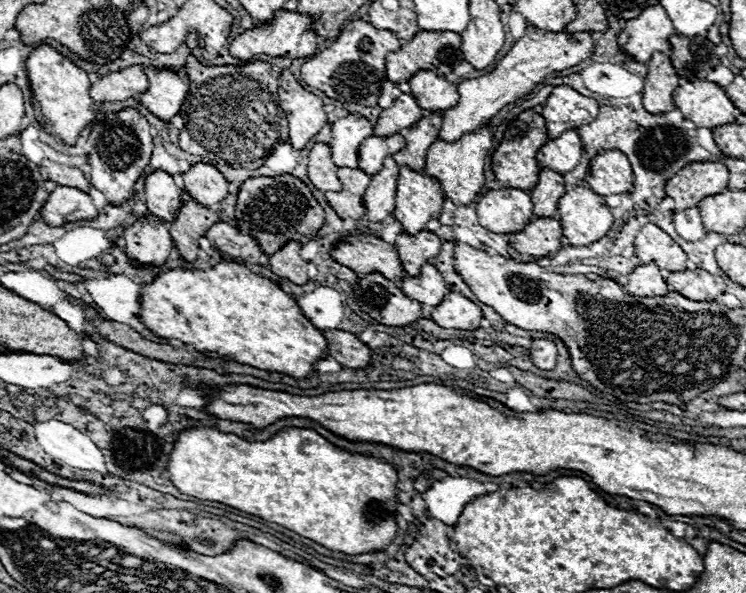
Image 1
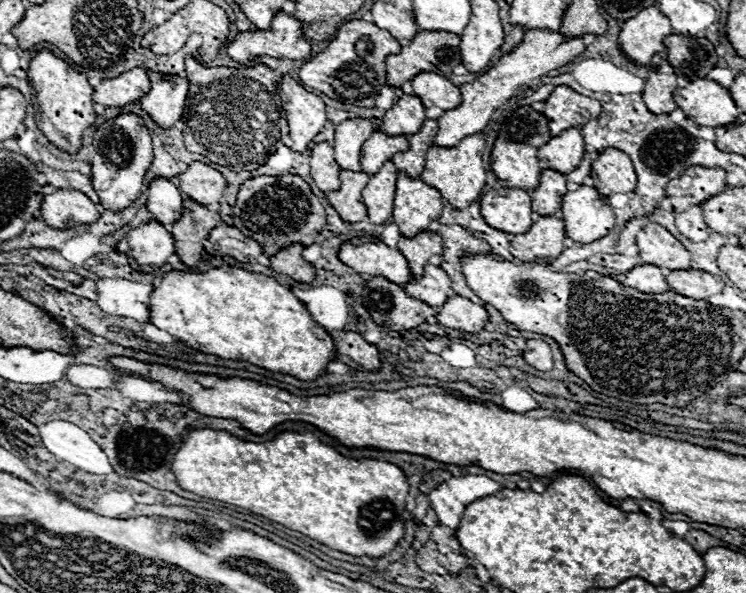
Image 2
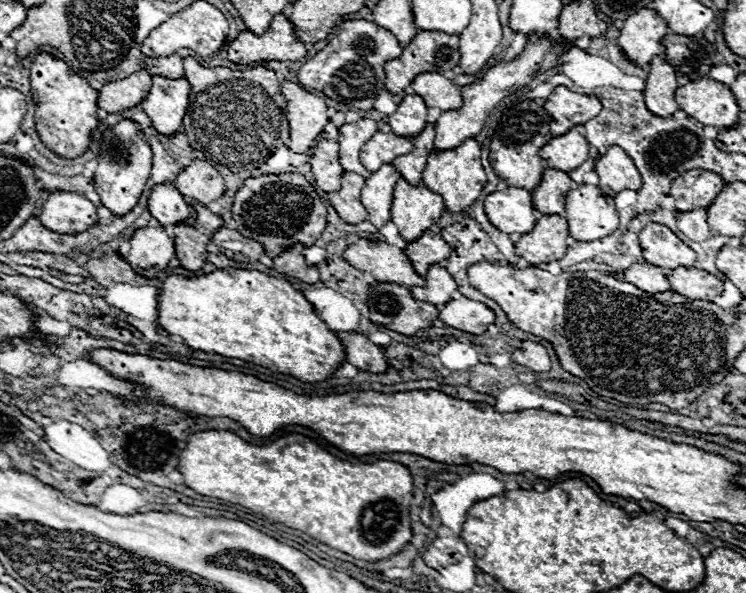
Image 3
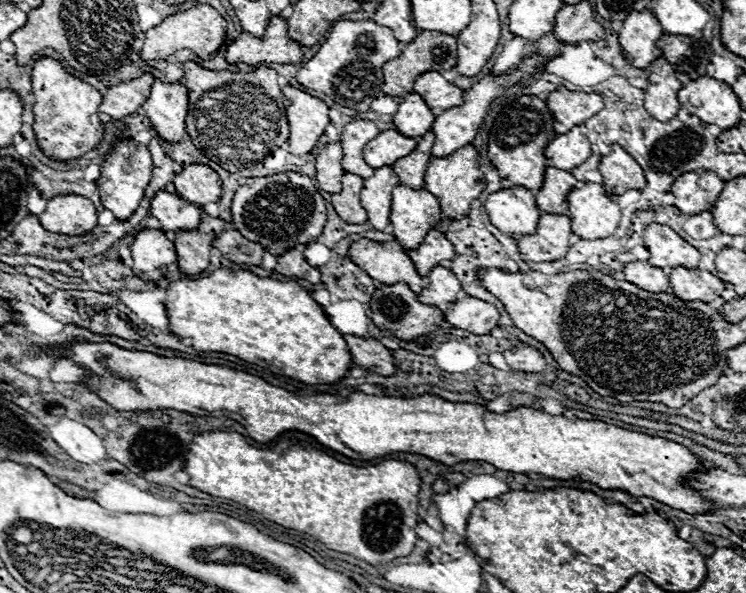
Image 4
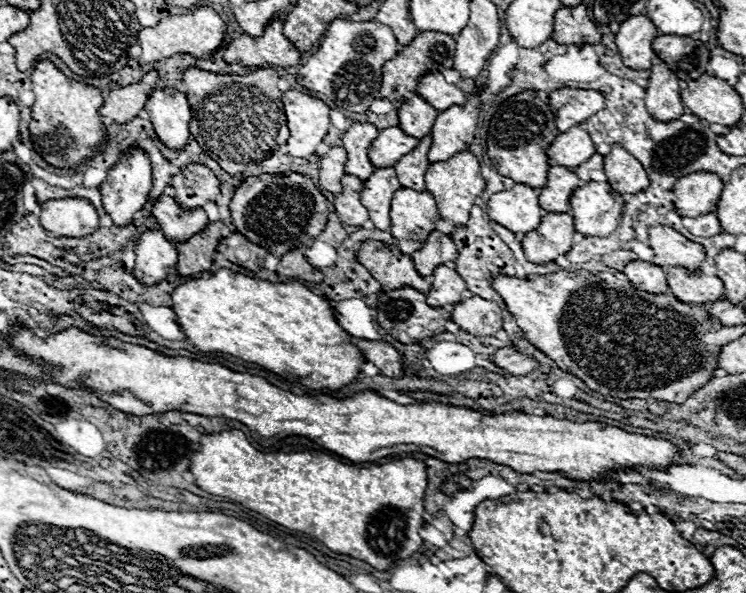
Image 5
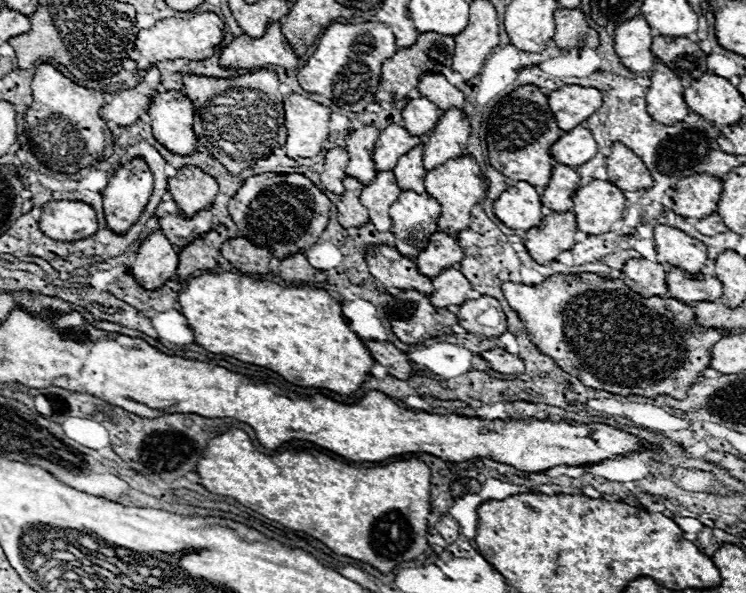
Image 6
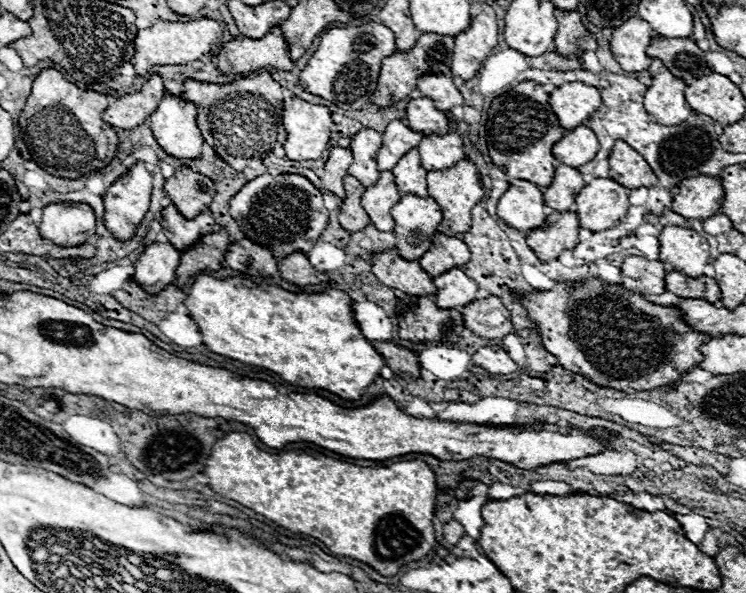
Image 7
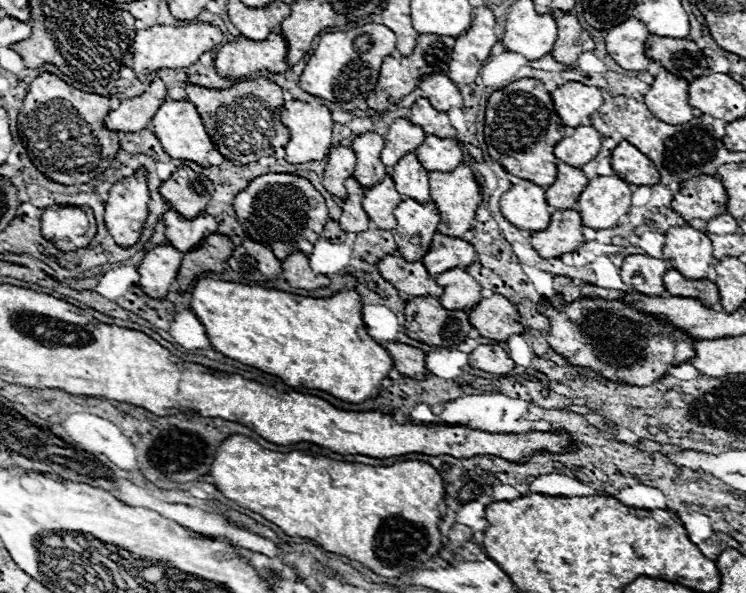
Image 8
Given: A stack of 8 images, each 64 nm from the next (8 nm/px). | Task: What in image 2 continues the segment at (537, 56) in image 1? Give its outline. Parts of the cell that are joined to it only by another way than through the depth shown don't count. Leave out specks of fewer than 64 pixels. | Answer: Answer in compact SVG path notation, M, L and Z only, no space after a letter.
M526 30L522 42L510 54L502 56L492 70L488 70L480 78L460 86L462 102L460 102L458 108L446 110L438 118L438 136L436 136L434 142L440 144L440 146L456 146L464 136L482 132L486 128L490 116L506 100L526 92L536 78L546 76L550 70L556 70L556 68L562 68L562 66L574 62L574 58L578 58L584 50L586 50L586 46L584 46L582 36L566 38L566 36L560 36L558 32L532 32L532 30Z

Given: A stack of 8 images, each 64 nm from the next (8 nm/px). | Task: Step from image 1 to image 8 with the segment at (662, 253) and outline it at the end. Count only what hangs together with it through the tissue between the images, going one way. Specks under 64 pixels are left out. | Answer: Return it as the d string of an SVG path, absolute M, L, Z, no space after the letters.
M672 226L664 232L666 242L662 258L672 262L672 268L684 272L684 276L706 278L708 268L716 264L712 256L710 238L690 226Z

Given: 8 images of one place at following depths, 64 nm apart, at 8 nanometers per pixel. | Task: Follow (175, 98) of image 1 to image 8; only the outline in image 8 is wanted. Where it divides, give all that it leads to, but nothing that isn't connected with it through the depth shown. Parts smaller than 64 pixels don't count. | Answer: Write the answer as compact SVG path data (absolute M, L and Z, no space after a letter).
M166 100L158 112L152 116L152 128L154 128L154 134L156 138L160 140L164 152L172 158L178 158L178 160L192 160L196 164L206 164L208 166L208 152L214 150L214 144L210 142L204 126L202 126L202 120L200 120L200 114L196 112L196 108L192 106L192 102L188 100Z

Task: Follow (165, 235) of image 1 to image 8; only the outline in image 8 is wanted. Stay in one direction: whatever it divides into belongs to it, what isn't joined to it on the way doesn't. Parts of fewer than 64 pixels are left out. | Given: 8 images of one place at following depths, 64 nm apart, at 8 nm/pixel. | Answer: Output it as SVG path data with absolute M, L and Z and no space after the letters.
M160 244L152 248L142 262L138 264L140 288L154 298L166 296L172 282L178 276L178 268L182 262L182 252L170 244Z

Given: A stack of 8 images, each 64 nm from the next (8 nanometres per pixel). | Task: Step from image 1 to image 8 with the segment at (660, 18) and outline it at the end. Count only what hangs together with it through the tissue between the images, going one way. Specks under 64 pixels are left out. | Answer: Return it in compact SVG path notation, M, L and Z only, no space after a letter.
M628 18L624 24L610 28L606 34L606 50L618 66L630 72L646 70L652 60L644 54L648 28L636 18Z

